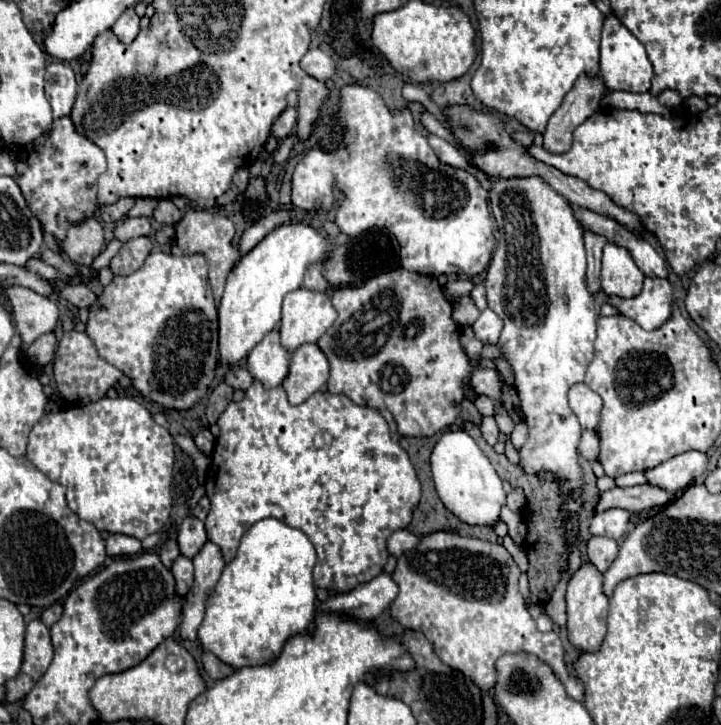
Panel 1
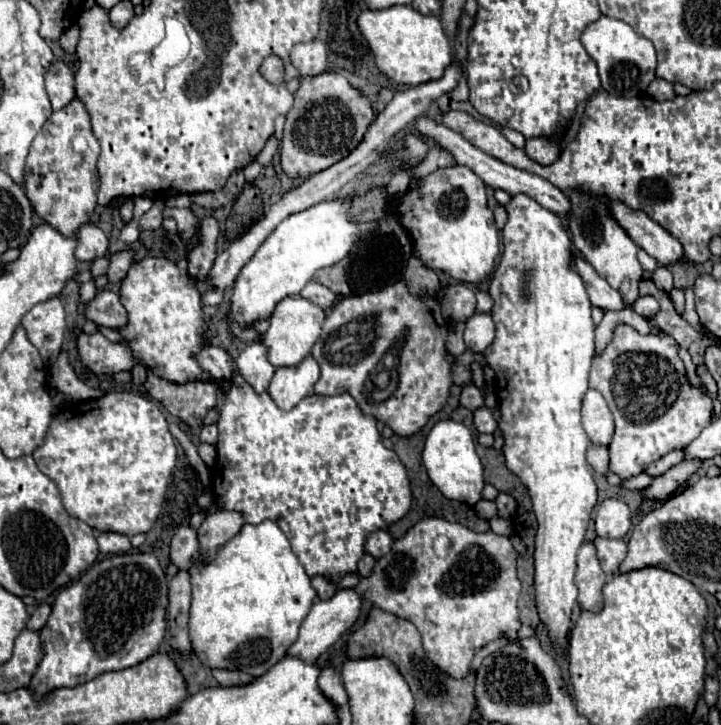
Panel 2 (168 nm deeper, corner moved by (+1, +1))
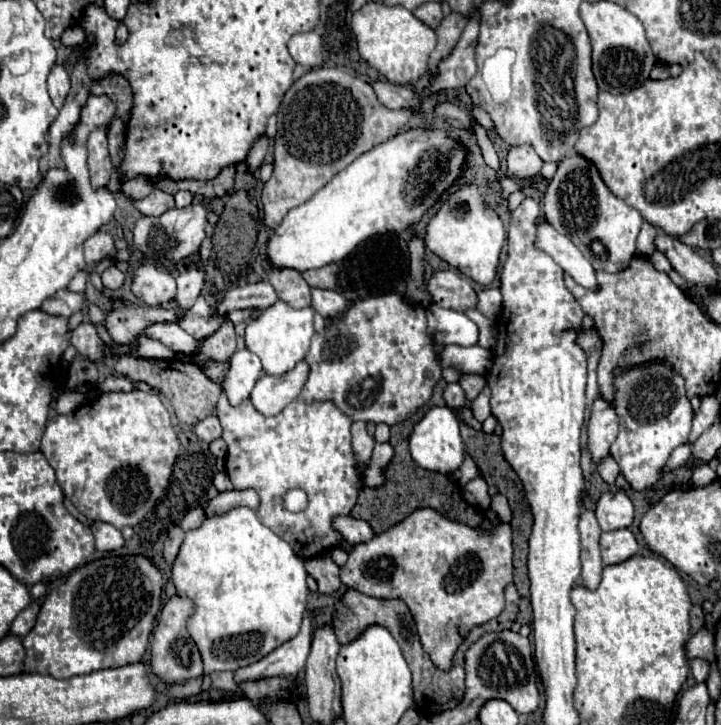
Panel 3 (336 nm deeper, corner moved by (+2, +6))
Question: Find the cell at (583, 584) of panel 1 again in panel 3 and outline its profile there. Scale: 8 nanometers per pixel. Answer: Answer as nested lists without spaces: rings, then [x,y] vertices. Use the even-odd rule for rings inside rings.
[[[583,511],[579,521],[579,533],[581,533],[581,581],[587,589],[595,589],[601,581],[603,563],[599,553],[599,523],[595,519],[593,511]]]

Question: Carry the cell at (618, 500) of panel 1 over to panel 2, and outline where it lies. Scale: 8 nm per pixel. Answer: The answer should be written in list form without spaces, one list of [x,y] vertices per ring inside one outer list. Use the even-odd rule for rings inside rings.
[[[682,460],[680,464],[676,464],[674,468],[670,468],[665,474],[658,476],[654,480],[654,486],[646,488],[646,496],[656,498],[656,500],[670,498],[700,468],[702,468],[702,460]]]

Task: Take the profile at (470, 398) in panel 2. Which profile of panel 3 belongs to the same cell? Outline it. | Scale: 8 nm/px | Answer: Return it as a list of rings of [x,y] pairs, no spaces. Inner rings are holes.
[[[449,383],[445,393],[443,393],[445,401],[447,401],[447,407],[451,409],[457,409],[457,407],[463,407],[467,405],[467,397],[465,397],[465,391],[461,389],[459,383]]]

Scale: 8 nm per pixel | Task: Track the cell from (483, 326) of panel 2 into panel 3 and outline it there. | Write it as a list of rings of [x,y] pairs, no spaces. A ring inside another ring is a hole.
[[[431,305],[427,309],[427,319],[429,319],[429,333],[439,345],[453,343],[453,345],[469,347],[469,345],[477,345],[479,341],[477,325],[459,311]]]

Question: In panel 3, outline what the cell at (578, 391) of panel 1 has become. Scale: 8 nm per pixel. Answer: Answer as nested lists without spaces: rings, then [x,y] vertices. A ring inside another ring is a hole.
[[[599,395],[591,405],[591,417],[587,423],[587,449],[593,461],[599,461],[609,453],[609,447],[617,437],[617,425],[619,419],[613,405]]]

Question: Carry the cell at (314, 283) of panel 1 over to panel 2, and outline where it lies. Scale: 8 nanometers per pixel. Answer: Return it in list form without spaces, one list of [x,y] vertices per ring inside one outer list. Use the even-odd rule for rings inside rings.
[[[308,282],[304,286],[304,290],[300,292],[300,296],[306,298],[306,300],[310,300],[310,302],[314,302],[322,310],[330,310],[334,306],[334,302],[338,300],[334,292],[330,292],[326,286],[322,286],[318,282]]]

